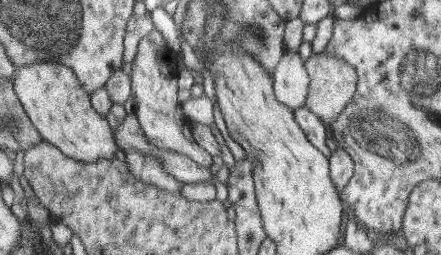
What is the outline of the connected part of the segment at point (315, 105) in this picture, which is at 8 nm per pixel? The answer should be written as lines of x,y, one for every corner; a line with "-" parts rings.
314,53
305,60
305,68
312,80
305,107
318,115
326,124
331,125
357,93
357,70
346,60
329,56
326,53

